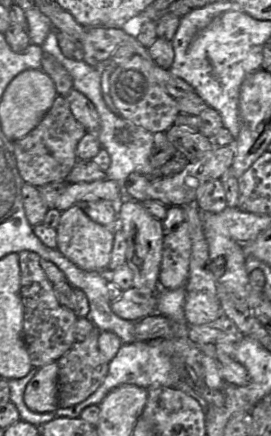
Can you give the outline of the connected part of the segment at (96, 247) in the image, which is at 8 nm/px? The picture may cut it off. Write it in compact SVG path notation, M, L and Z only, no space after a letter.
M79 205L61 213L57 225L57 249L78 267L89 271L107 271L117 226L105 226L93 221Z

